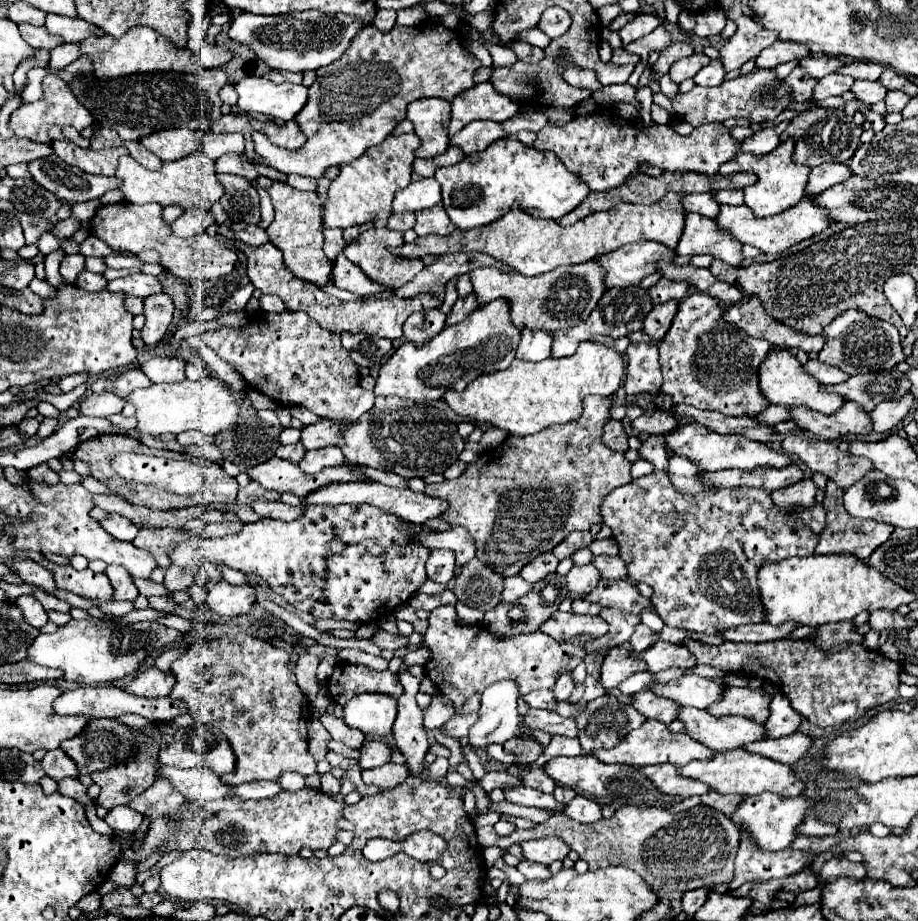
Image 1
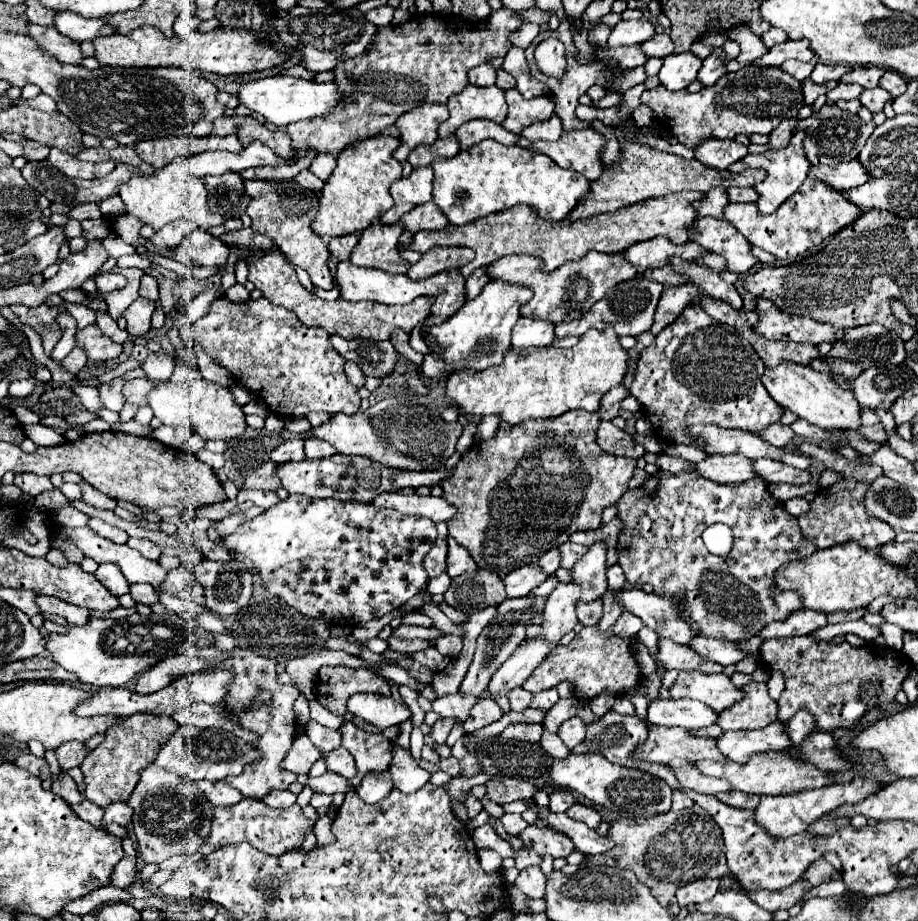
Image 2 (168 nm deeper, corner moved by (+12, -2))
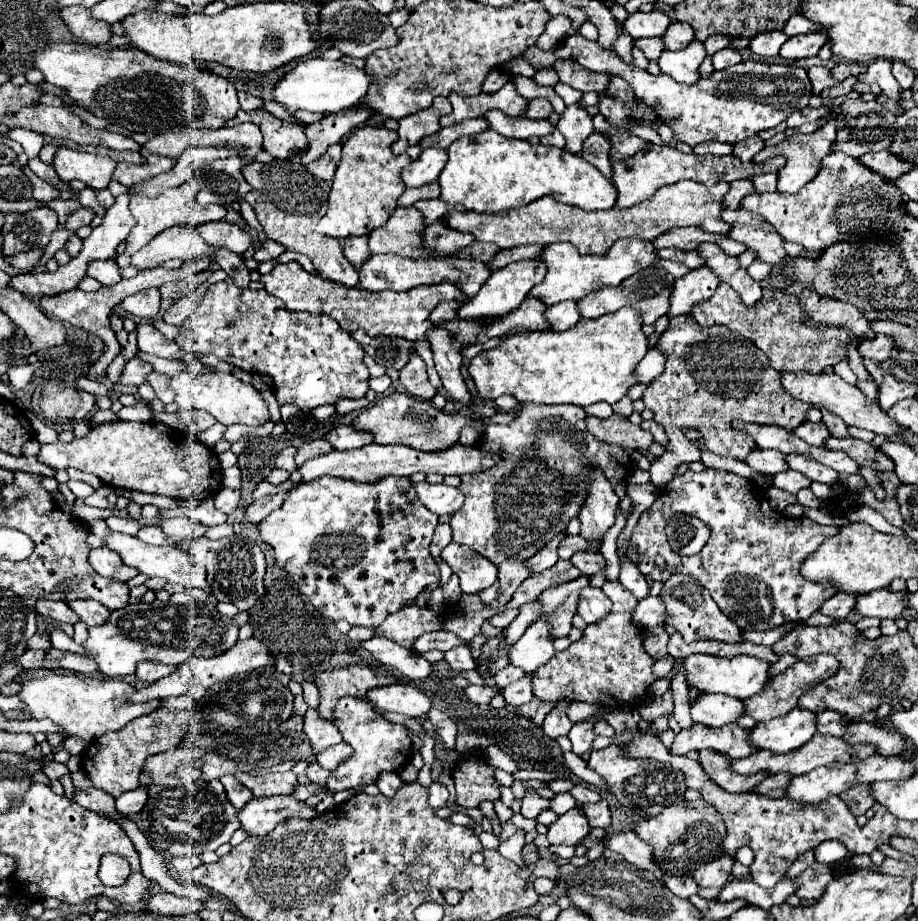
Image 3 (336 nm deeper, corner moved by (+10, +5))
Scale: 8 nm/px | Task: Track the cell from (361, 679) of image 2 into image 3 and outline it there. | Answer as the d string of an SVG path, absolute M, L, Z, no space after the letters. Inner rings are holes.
M342 667L334 671L320 673L316 677L316 687L320 691L320 715L324 719L332 719L332 711L338 699L346 695L366 697L368 689L392 685L390 677L378 677L370 667Z

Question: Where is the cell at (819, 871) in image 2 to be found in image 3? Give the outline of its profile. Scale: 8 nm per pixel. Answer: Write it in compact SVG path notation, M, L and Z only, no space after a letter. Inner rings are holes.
M812 851L800 855L800 857L790 865L790 869L788 869L788 877L790 877L790 879L798 877L798 875L800 875L804 869L808 869L814 861L816 861L816 859L814 859L814 853L812 853Z

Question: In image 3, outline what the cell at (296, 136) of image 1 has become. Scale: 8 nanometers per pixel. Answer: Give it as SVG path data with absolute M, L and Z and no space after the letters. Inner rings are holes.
M266 109L256 111L240 111L238 123L256 123L264 135L264 151L268 151L276 159L288 159L296 151L308 149L308 139L304 135L304 127L298 123L282 121L268 113Z

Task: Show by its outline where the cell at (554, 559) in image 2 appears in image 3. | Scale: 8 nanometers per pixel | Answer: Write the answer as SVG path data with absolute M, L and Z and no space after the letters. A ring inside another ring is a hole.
M568 535L558 547L558 555L560 559L570 559L578 551L598 551L598 549L600 541L584 541L584 537L580 535Z

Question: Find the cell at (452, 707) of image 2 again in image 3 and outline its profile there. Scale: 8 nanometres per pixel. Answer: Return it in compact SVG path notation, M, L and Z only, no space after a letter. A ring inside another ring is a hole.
M470 685L466 687L466 695L472 703L478 703L478 705L488 705L496 695L502 693L502 687L494 685L494 687L486 687L486 685Z

